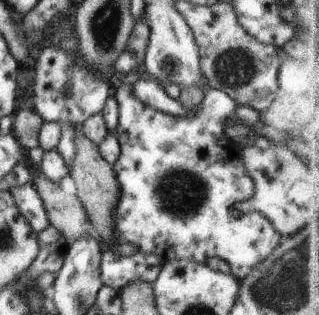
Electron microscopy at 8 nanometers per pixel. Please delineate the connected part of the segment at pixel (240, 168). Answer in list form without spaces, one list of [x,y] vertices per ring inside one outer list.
[[[121,83],[120,87],[116,89],[116,93],[113,94],[119,105],[119,121],[118,127],[118,140],[120,143],[120,155],[116,159],[116,163],[112,165],[114,175],[116,175],[116,183],[120,185],[120,199],[116,203],[116,209],[112,213],[112,239],[114,243],[112,245],[122,245],[122,243],[130,243],[136,247],[138,253],[146,253],[146,255],[156,255],[158,259],[161,259],[164,263],[172,261],[173,259],[189,259],[196,261],[196,263],[207,264],[208,259],[216,257],[216,259],[222,259],[225,261],[232,271],[232,275],[241,280],[243,277],[250,275],[250,271],[254,271],[274,249],[283,240],[283,237],[276,231],[276,228],[270,223],[269,219],[266,219],[259,211],[250,211],[240,215],[240,217],[234,217],[232,215],[232,207],[235,203],[240,201],[248,201],[254,193],[254,182],[251,175],[247,172],[246,166],[243,162],[243,150],[236,145],[233,141],[226,138],[224,135],[224,119],[226,117],[232,117],[235,115],[234,109],[236,109],[237,103],[232,101],[228,95],[222,90],[209,88],[205,92],[203,102],[201,103],[200,111],[196,115],[190,115],[190,117],[174,117],[174,115],[168,115],[163,111],[158,111],[156,108],[150,107],[148,104],[142,103],[140,99],[136,99],[136,95],[131,91],[128,91],[128,85]]]

